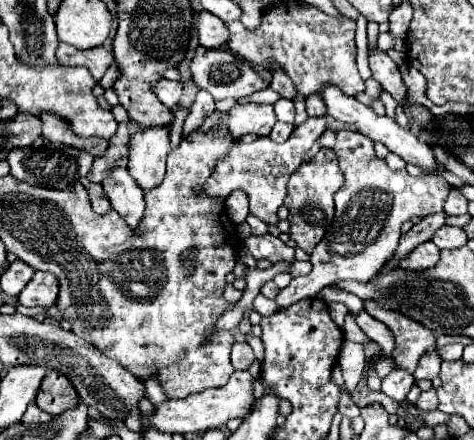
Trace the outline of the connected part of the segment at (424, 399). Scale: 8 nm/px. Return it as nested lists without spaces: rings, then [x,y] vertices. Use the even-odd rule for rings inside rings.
[[[429,389],[429,391],[423,391],[415,403],[419,409],[423,411],[431,411],[431,409],[437,409],[437,393],[435,389]]]

